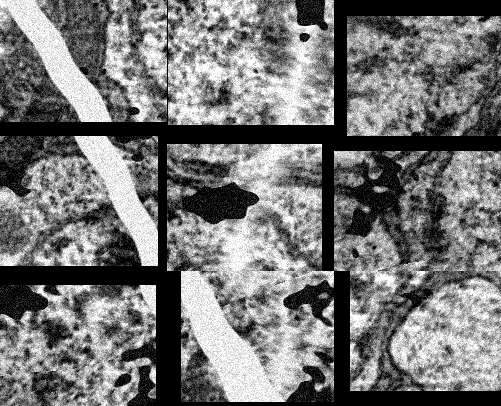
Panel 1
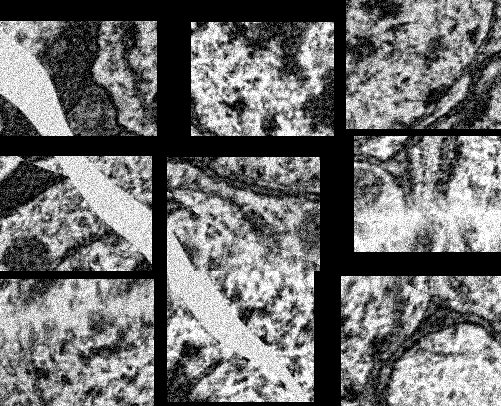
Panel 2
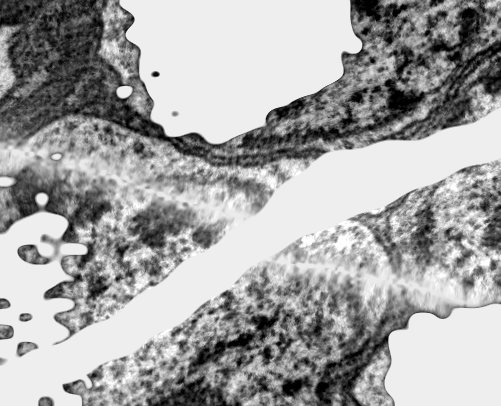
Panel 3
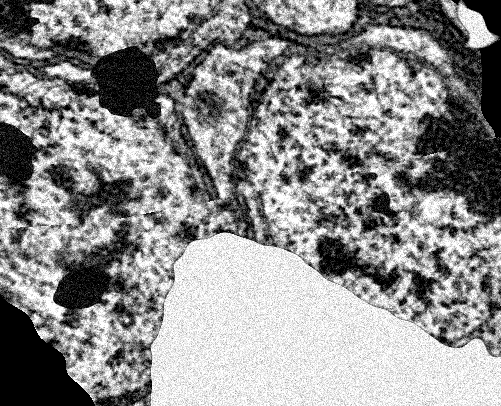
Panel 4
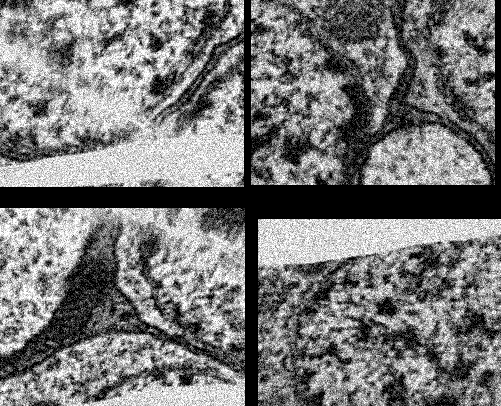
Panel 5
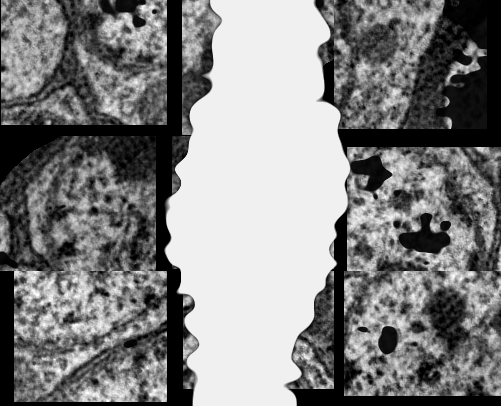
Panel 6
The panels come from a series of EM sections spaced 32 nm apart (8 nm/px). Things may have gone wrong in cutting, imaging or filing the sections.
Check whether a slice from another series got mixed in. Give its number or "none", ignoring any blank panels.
none

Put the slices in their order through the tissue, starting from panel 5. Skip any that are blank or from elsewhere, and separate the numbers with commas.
5, 6, 2, 4, 1, 3

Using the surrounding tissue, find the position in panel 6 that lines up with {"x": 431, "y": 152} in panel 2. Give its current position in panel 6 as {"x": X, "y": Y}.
{"x": 479, "y": 195}

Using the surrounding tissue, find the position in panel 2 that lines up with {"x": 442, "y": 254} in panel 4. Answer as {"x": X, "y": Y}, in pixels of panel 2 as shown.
{"x": 112, "y": 358}

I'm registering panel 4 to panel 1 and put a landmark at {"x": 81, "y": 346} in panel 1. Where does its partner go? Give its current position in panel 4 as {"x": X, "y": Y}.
{"x": 420, "y": 255}

